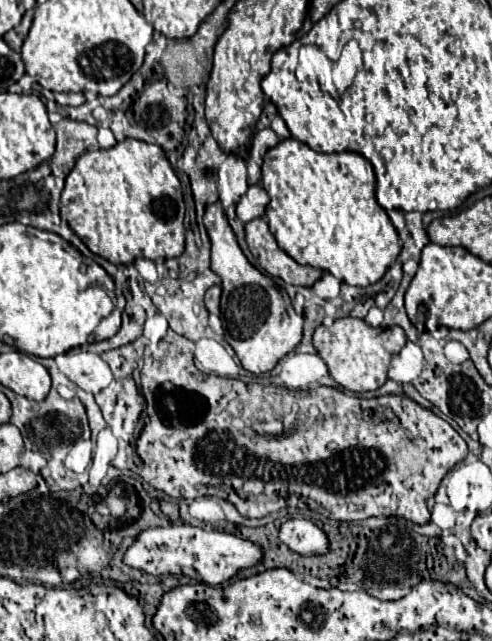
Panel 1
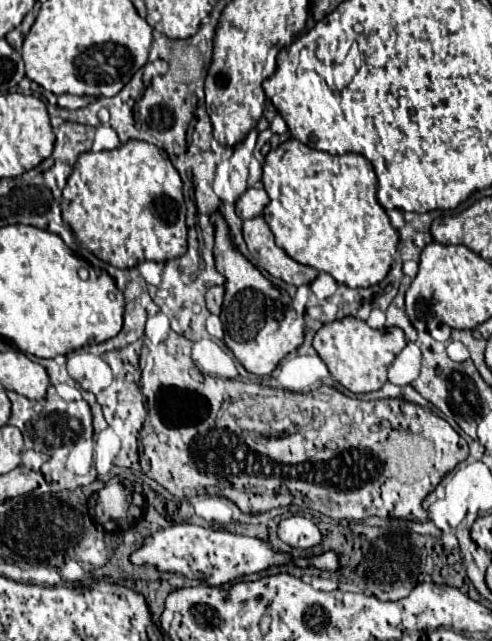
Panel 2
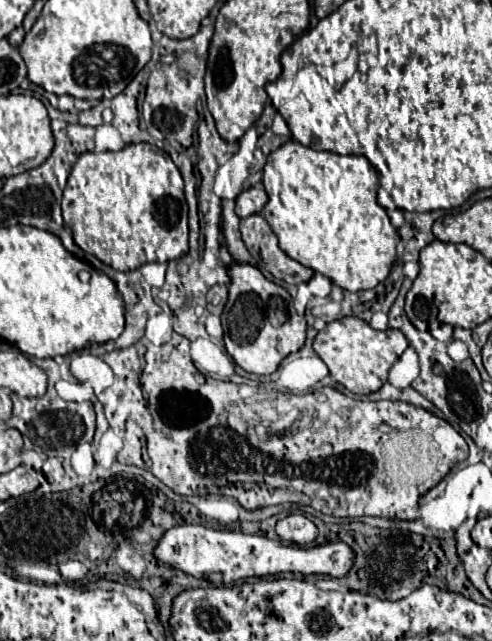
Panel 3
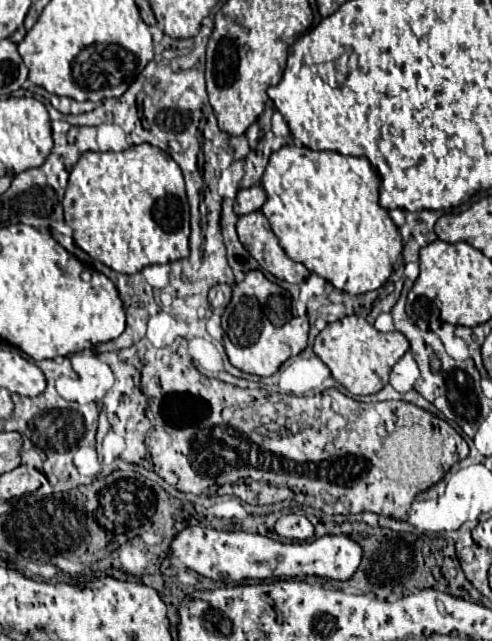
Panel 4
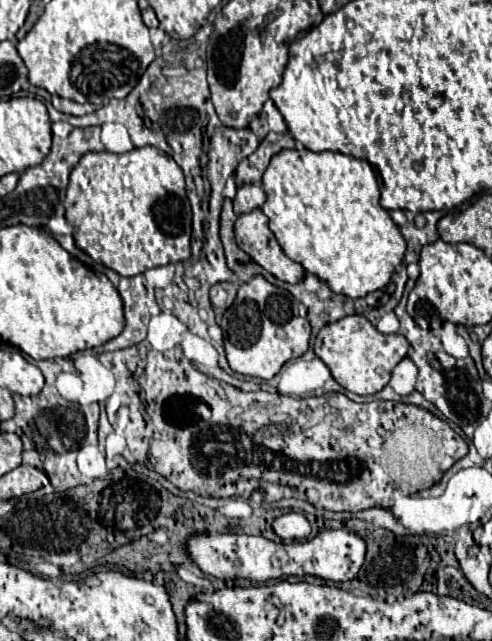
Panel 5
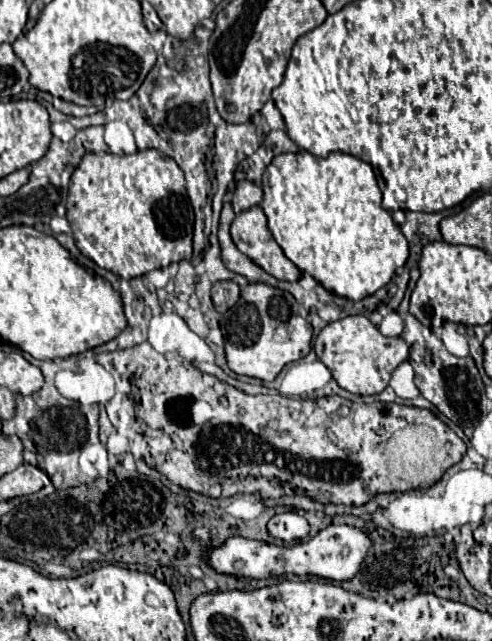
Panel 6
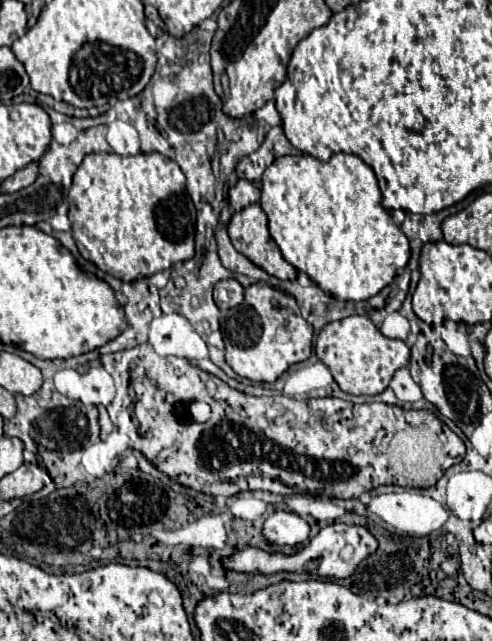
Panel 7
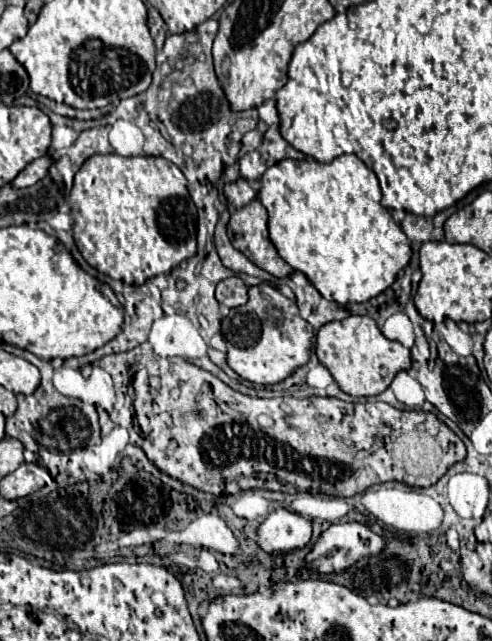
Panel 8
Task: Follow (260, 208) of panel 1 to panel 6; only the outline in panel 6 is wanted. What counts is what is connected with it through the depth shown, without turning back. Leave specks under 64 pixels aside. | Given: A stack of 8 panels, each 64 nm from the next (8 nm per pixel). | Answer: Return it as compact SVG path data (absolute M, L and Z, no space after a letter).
M242 180L236 184L236 190L232 194L232 208L238 214L250 206L260 204L260 200L262 200L262 188L248 180Z

